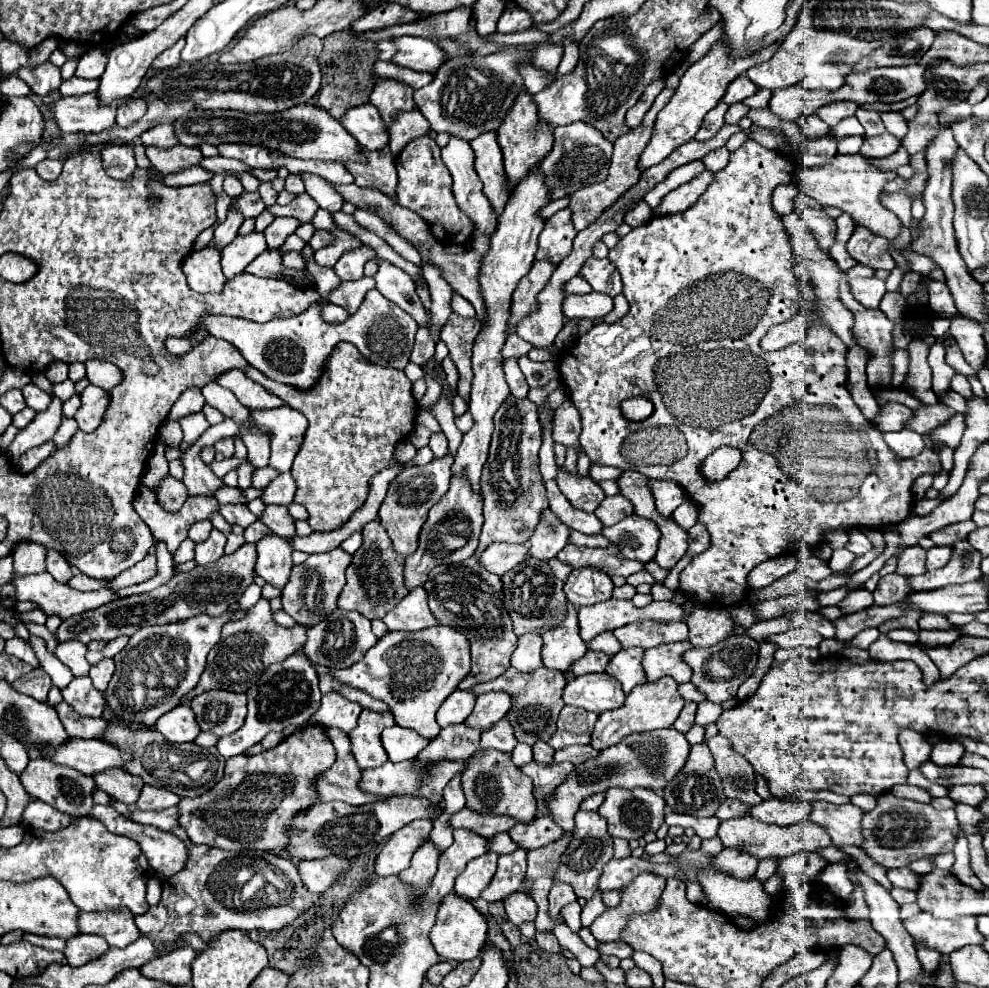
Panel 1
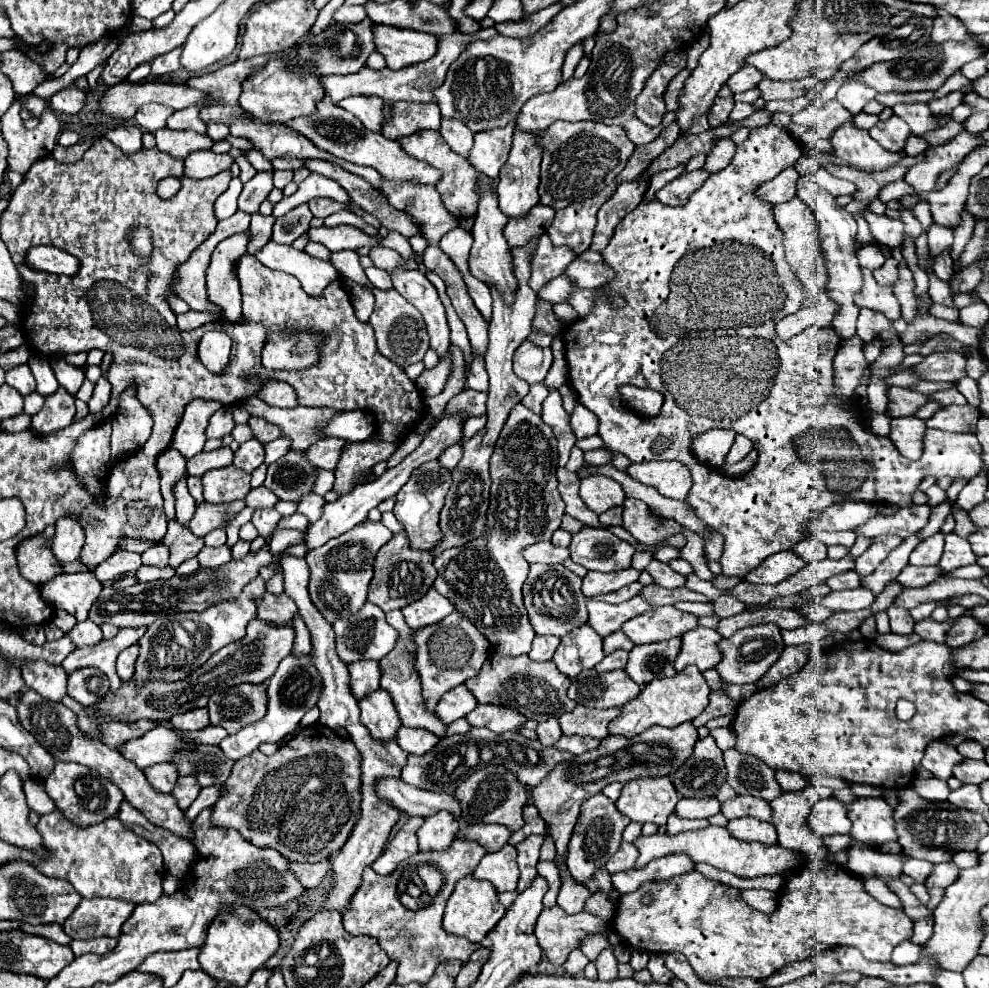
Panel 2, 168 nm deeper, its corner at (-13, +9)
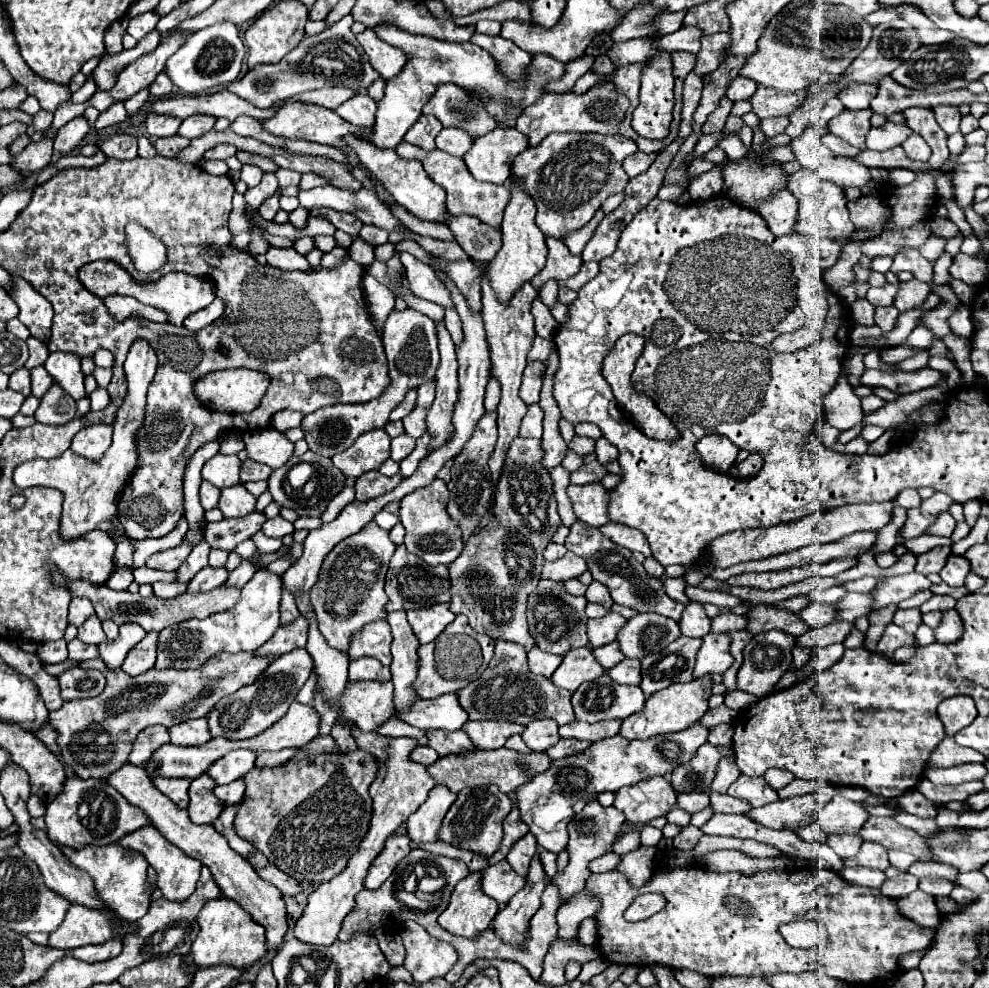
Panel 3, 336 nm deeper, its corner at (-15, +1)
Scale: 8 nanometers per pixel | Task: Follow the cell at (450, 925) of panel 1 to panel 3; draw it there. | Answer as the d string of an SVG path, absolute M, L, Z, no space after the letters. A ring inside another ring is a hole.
M471 872L461 882L457 882L451 902L447 910L439 916L439 926L455 936L473 938L477 932L489 928L491 920L497 914L497 902L491 900L481 890L481 874L483 872Z

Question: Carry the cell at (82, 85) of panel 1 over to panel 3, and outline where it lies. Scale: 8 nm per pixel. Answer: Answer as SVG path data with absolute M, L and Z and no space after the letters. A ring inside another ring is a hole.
M181 34L163 36L161 44L153 52L137 58L133 64L129 64L119 74L119 78L117 78L117 82L115 82L115 86L111 90L107 90L107 92L97 90L95 96L87 104L97 108L99 112L105 112L111 104L125 102L135 92L151 86L153 80L157 78L157 74L163 72L167 58L171 58L173 52L183 46L183 42L185 42L185 36L181 36Z

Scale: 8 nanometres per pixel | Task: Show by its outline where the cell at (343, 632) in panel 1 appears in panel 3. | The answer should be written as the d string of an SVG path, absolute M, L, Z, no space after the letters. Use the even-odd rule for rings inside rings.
M377 620L373 624L367 624L363 630L359 630L351 638L349 646L349 658L357 660L361 656L373 656L377 658L383 666L391 664L391 630L387 620Z

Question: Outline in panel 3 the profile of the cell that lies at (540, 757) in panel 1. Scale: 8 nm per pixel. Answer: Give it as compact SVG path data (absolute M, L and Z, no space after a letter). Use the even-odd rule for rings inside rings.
M551 718L543 720L533 720L531 724L525 726L521 734L523 742L533 750L533 752L545 752L549 746L553 746L559 740L557 734L557 724Z

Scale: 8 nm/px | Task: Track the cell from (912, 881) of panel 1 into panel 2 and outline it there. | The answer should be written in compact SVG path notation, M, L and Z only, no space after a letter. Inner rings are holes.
M943 862L933 868L933 872L925 878L923 884L927 888L947 888L949 884L953 884L953 880L957 880L957 874L959 874L959 868L955 864Z

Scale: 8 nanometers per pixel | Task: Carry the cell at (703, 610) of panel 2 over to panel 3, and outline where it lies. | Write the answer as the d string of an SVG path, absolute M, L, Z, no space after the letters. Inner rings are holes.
M575 522L571 524L569 528L569 536L567 536L567 550L579 554L579 556L585 556L587 564L589 564L589 572L593 574L593 578L601 584L605 584L611 592L611 598L615 604L621 604L621 606L629 606L637 612L657 612L657 614L663 614L667 618L673 618L673 620L679 620L681 618L681 612L683 612L683 604L671 600L671 598L651 598L655 586L653 586L653 580L649 578L649 574L645 572L643 564L637 562L631 552L615 542L611 542L607 536L603 536L599 532L599 528L593 528L593 526L587 526L583 522Z

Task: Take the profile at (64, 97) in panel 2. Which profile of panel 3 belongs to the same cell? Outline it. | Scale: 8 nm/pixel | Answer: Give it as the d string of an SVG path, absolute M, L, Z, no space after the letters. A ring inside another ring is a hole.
M83 116L73 118L71 122L67 122L65 126L59 128L59 132L55 136L55 142L53 142L55 152L71 154L75 148L79 148L81 140L89 134L89 130L91 130L91 126L87 124L87 120Z

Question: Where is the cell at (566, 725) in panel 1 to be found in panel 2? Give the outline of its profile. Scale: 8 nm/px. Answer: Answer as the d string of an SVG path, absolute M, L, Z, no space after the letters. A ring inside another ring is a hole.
M577 704L571 712L559 718L559 726L565 736L591 736L591 738L607 738L607 724L619 716L617 708L585 708Z

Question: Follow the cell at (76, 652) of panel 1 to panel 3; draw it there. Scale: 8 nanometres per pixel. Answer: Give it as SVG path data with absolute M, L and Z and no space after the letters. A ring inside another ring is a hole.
M91 614L83 626L79 626L79 634L77 634L79 640L87 642L87 644L101 644L105 640L105 632L101 630L101 620Z

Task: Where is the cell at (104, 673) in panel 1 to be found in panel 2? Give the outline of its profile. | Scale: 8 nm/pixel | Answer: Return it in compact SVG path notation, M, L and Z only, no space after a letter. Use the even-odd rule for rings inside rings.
M133 644L133 646L125 648L123 652L119 652L119 656L117 656L117 674L123 682L133 676L135 658L137 658L137 644Z

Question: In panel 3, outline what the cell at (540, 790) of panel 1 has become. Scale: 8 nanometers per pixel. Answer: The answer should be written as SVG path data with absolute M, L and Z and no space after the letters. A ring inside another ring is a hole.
M477 748L475 752L463 752L457 756L453 754L453 756L439 758L435 764L427 766L427 772L437 784L447 786L455 794L467 786L487 786L487 784L495 784L495 786L499 786L501 792L511 794L511 792L515 792L517 786L531 780L531 776L545 772L549 768L549 764L551 764L551 760L545 756L545 752L519 754L519 752L507 750L507 748L497 748L497 750L479 750Z

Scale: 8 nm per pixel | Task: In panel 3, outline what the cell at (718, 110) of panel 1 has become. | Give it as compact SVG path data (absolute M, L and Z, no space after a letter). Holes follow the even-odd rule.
M723 96L723 98L721 98L721 104L709 114L707 122L703 124L703 134L723 132L723 126L725 126L725 120L727 120L729 112L731 112L731 106L733 106L733 102L731 102L727 96Z

